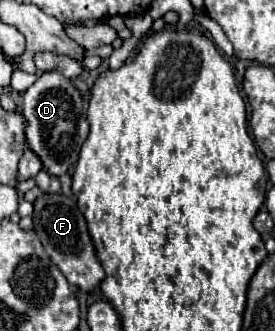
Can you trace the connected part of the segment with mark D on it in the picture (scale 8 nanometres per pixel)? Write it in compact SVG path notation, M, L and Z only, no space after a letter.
M56 69L40 73L34 85L24 93L22 115L26 119L26 143L42 161L44 171L50 177L62 177L70 173L78 161L80 147L90 131L84 115L82 95L76 85Z

